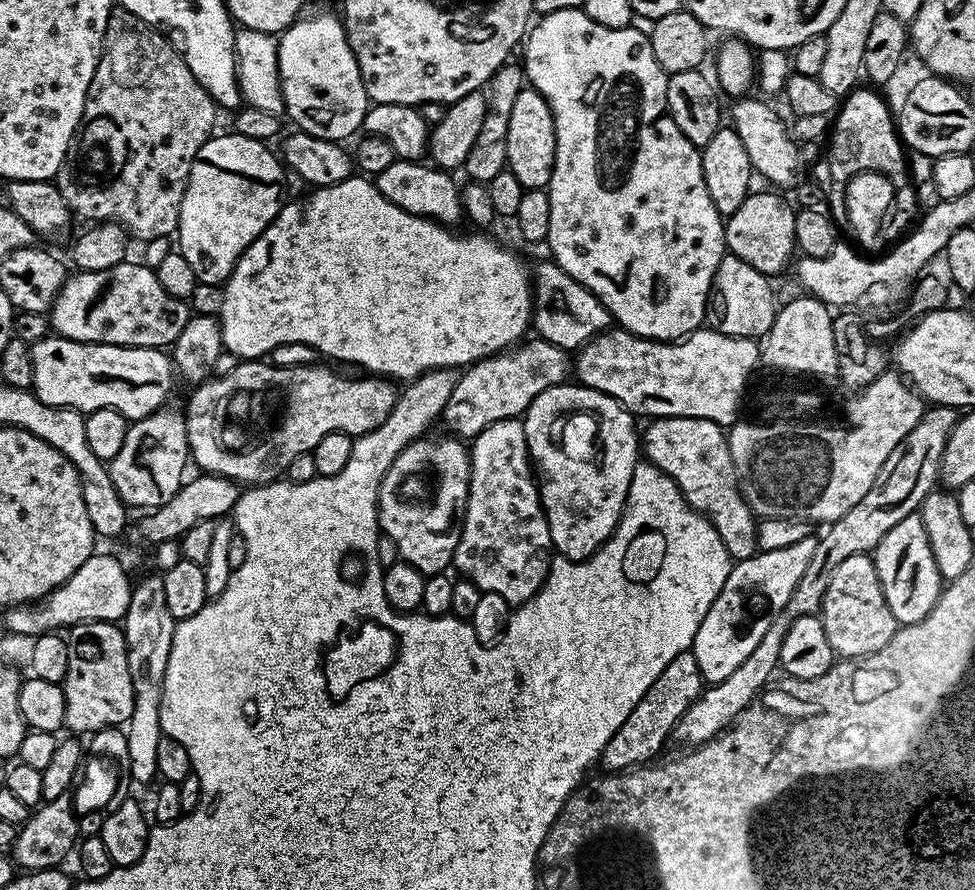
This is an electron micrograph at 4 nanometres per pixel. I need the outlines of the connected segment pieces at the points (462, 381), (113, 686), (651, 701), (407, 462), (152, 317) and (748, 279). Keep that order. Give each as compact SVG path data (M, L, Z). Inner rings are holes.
M539 338L525 339L519 346L478 360L459 373L454 394L444 407L442 424L457 437L471 438L494 422L523 417L538 394L565 383L573 372L573 361L565 349Z
M103 620L89 624L74 624L67 629L66 639L70 662L66 668L66 678L62 685L66 700L66 714L64 715L64 728L69 733L101 732L104 728L114 728L127 725L130 714L134 714L134 682L130 680L130 666L126 662L126 642L124 629L119 623Z
M691 650L670 658L666 670L662 670L658 678L654 678L650 690L642 694L638 706L630 710L626 722L618 726L614 738L610 738L610 742L606 742L606 746L600 751L599 767L604 767L605 773L619 774L655 761L659 757L656 755L663 750L664 743L669 743L678 718L686 714L686 710L700 697L705 687L698 670L698 658L694 658Z
M421 438L415 440L412 444L406 446L406 450L402 450L402 454L398 454L398 458L394 458L394 462L390 466L390 470L386 470L386 474L380 483L380 498L378 501L378 527L383 535L389 536L396 547L397 557L401 561L418 569L424 577L447 573L452 559L456 553L456 547L460 541L460 526L464 519L464 507L468 501L468 483L470 482L470 462L468 461L470 452L466 447L465 441L460 438L448 438L452 440L428 440L429 438Z
M125 262L105 272L73 271L65 279L59 294L50 309L50 324L55 335L64 336L67 340L77 340L83 344L117 344L123 348L158 348L167 349L182 334L190 315L187 303L174 294L162 290L155 271L144 264Z
M725 254L714 274L714 282L708 295L707 327L711 328L713 332L721 332L727 336L749 338L767 336L778 307L773 285L768 284L771 284L769 277L754 270L754 266L742 262L742 258Z

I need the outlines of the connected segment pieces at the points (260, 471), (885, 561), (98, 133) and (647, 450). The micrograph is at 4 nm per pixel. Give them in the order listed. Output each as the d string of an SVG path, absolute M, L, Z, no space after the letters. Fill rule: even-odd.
M250 360L247 362L240 362L236 369L232 369L230 374L226 374L225 376L217 376L215 378L209 378L204 381L202 384L195 385L191 389L192 397L188 400L188 408L186 407L186 419L188 422L188 451L190 453L190 460L193 465L197 464L199 471L201 473L205 472L213 472L216 476L225 476L226 478L230 478L231 480L236 481L237 484L241 486L259 486L262 484L267 484L269 482L275 481L277 477L284 473L286 470L286 466L290 466L290 462L292 459L296 457L297 454L302 454L303 452L311 452L314 446L318 446L318 442L322 442L322 438L326 438L326 434L334 434L335 432L344 432L350 437L361 436L362 434L366 434L370 430L374 430L378 426L382 426L382 422L386 422L386 418L390 418L390 410L394 410L394 406L396 405L396 398L398 395L398 388L395 383L391 379L388 378L364 378L368 380L347 380L344 376L339 376L338 373L335 372L332 368L323 368L320 364L296 364L293 368L279 368L276 364L264 364L268 362L261 362L260 360Z
M920 515L902 518L894 530L886 533L882 542L878 542L874 559L880 585L886 594L886 606L890 606L897 625L916 624L926 618L940 597L942 577L934 562L934 550L930 550L930 538Z
M119 6L113 7L104 35L104 50L100 54L100 61L94 70L94 78L88 87L79 129L72 141L72 147L66 154L64 165L56 171L54 183L60 189L62 198L66 198L73 213L77 217L85 216L88 222L115 222L140 240L160 240L163 236L170 235L171 232L173 235L180 222L180 203L188 185L190 166L196 160L198 150L213 135L212 127L216 124L216 112L218 113L216 101L210 98L210 94L200 85L198 78L190 74L190 66L186 66L184 57L179 51L159 31L139 23L134 14L130 14L125 8Z
M661 416L653 419L648 429L642 432L642 452L647 463L658 466L682 490L682 494L695 512L701 512L705 518L718 530L718 538L722 538L727 552L733 561L745 560L757 552L756 525L757 517L752 507L744 501L740 493L740 484L736 480L734 462L730 458L730 446L727 433L723 427L709 419L694 419L689 416Z

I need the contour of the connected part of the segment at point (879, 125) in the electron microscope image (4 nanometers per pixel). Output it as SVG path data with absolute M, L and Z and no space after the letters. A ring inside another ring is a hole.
M857 87L843 97L831 121L830 135L826 140L828 172L832 175L832 188L830 184L826 196L830 201L831 215L836 218L845 215L844 188L859 172L881 172L893 186L900 186L900 183L907 181L910 176L906 167L906 148L898 135L893 109L891 112L887 102L878 93L871 92L876 90L864 87Z

